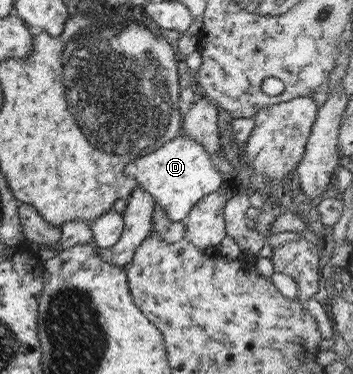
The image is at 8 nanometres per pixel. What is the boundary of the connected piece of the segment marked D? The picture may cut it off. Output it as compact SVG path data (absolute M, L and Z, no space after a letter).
M178 134L161 147L131 160L123 171L135 178L137 186L153 198L155 208L162 207L172 222L184 219L204 195L228 186L228 181L216 170L205 148L186 134Z

